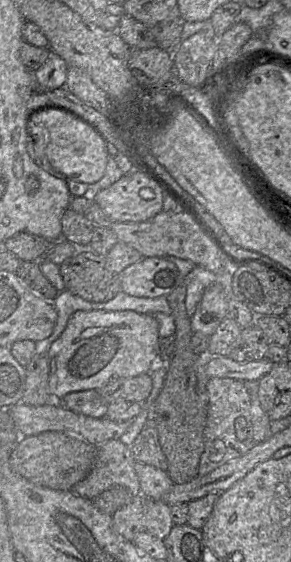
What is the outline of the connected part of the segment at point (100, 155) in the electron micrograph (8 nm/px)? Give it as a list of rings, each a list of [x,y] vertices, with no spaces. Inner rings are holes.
[[[55,109],[41,111],[35,119],[38,126],[46,128],[46,157],[53,169],[65,176],[65,180],[92,184],[104,176],[108,163],[107,142],[85,119]]]

